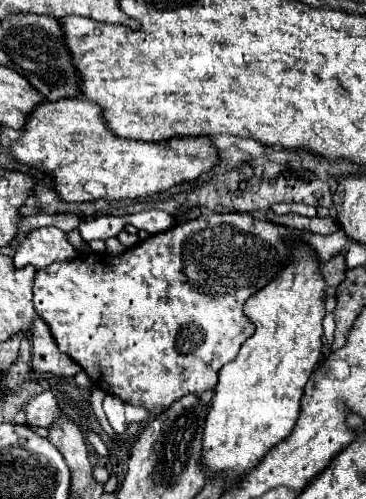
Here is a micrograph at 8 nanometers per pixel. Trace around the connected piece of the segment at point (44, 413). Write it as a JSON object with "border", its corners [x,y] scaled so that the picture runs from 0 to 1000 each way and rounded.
{"border":[[[126,782],[104,794],[93,794],[71,814],[66,826],[77,834],[82,854],[115,854],[115,858],[137,858],[142,850],[158,846],[158,838],[175,830],[175,822],[158,814],[153,794]]]}

